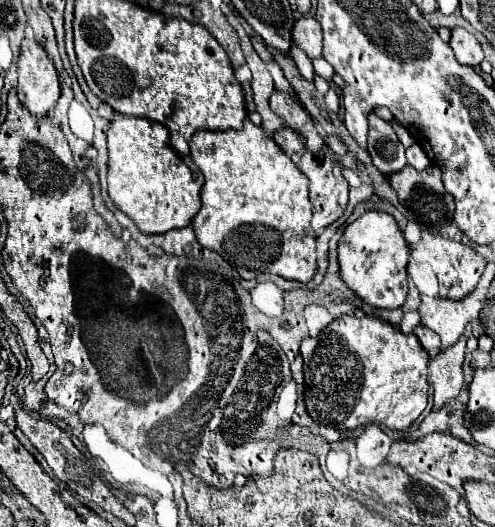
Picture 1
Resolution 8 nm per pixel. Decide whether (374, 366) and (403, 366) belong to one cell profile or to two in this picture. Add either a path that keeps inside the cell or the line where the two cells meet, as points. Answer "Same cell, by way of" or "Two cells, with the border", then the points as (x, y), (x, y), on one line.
Same cell, by way of (387, 357)

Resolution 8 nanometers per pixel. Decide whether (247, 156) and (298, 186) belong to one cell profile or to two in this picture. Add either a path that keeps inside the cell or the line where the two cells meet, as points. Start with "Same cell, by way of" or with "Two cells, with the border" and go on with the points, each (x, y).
Same cell, by way of (264, 163), (275, 171), (292, 179)

